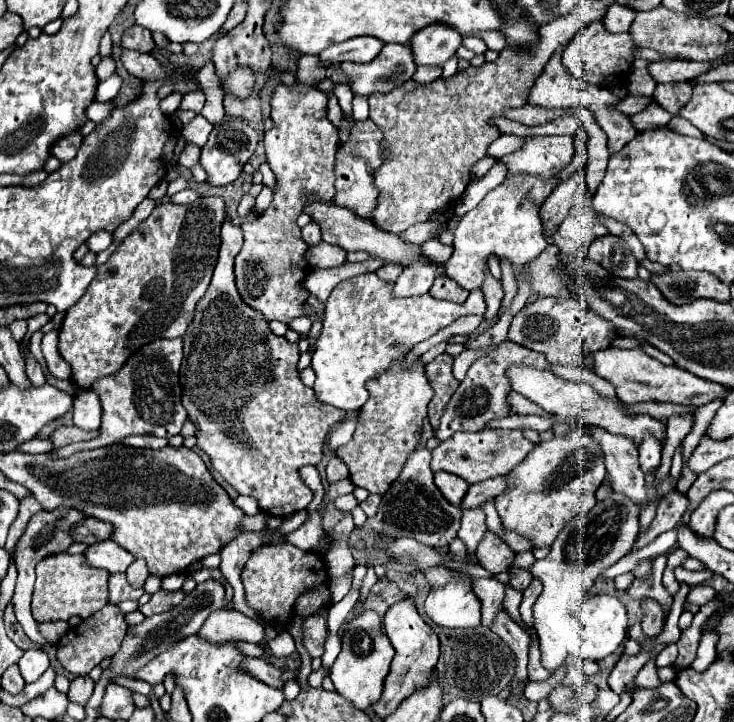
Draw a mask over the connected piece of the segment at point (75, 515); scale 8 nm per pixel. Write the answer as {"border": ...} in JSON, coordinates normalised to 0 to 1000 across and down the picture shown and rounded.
{"border":[[[79,702],[79,705],[74,705],[71,711],[68,711],[68,708],[54,708],[54,711],[49,711],[49,713],[41,719],[41,724],[38,724],[38,730],[35,730],[33,741],[27,744],[27,749],[25,749],[25,755],[22,755],[22,763],[19,763],[19,777],[22,777],[22,785],[25,785],[22,819],[19,819],[19,827],[16,827],[19,849],[22,849],[22,857],[25,857],[25,863],[30,866],[33,877],[35,877],[44,888],[49,888],[49,891],[54,891],[54,893],[60,893],[60,891],[65,891],[65,888],[52,877],[49,860],[46,860],[46,855],[44,855],[44,849],[41,849],[41,827],[44,827],[44,813],[46,813],[46,799],[49,799],[49,796],[46,796],[46,785],[49,785],[49,780],[52,780],[54,774],[60,774],[60,771],[65,771],[65,769],[71,769],[71,766],[82,766],[82,763],[87,763],[87,760],[98,752],[95,730],[104,727],[109,719],[114,719],[114,713],[112,713],[109,708],[104,708],[104,705]]]}

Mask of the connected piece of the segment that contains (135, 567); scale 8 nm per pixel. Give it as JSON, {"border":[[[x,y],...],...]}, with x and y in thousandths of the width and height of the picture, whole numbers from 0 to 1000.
{"border":[[[185,774],[185,777],[174,785],[174,791],[172,791],[174,807],[184,814],[195,813],[202,796],[204,796],[204,794],[202,794],[202,788],[199,788],[199,777],[196,777],[196,774]]]}

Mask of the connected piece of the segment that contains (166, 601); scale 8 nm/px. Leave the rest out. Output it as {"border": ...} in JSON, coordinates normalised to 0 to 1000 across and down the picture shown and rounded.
{"border":[[[218,816],[218,819],[213,819],[210,824],[207,824],[207,830],[199,835],[199,838],[193,838],[191,841],[191,846],[202,855],[202,852],[210,852],[210,849],[221,849],[221,846],[229,846],[229,843],[234,843],[234,841],[240,841],[248,830],[251,830],[253,824],[251,824],[251,819],[223,819],[223,816]]]}

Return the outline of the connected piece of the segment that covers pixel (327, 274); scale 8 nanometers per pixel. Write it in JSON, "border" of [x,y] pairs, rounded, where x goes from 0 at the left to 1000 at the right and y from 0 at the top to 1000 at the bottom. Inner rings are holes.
{"border":[[[504,356],[504,359],[493,361],[493,364],[471,364],[469,370],[458,370],[458,373],[425,373],[425,375],[420,375],[420,381],[417,381],[417,386],[414,386],[414,398],[417,398],[436,420],[441,420],[441,417],[450,411],[452,400],[455,400],[463,389],[469,389],[469,386],[474,386],[474,384],[482,384],[482,381],[501,378],[501,375],[512,375],[512,373],[520,370],[520,367],[523,367],[523,361]]]}

